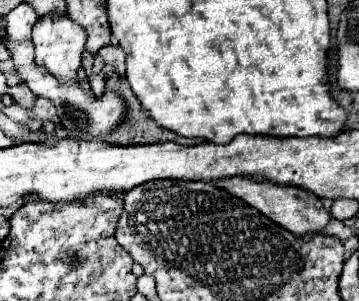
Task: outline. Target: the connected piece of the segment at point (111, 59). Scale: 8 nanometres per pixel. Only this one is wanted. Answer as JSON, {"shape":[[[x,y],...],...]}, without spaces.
{"shape":[[[108,44],[108,46],[98,50],[98,56],[104,60],[106,66],[114,66],[116,72],[120,72],[120,74],[124,72],[124,52],[122,52],[120,46]]]}

